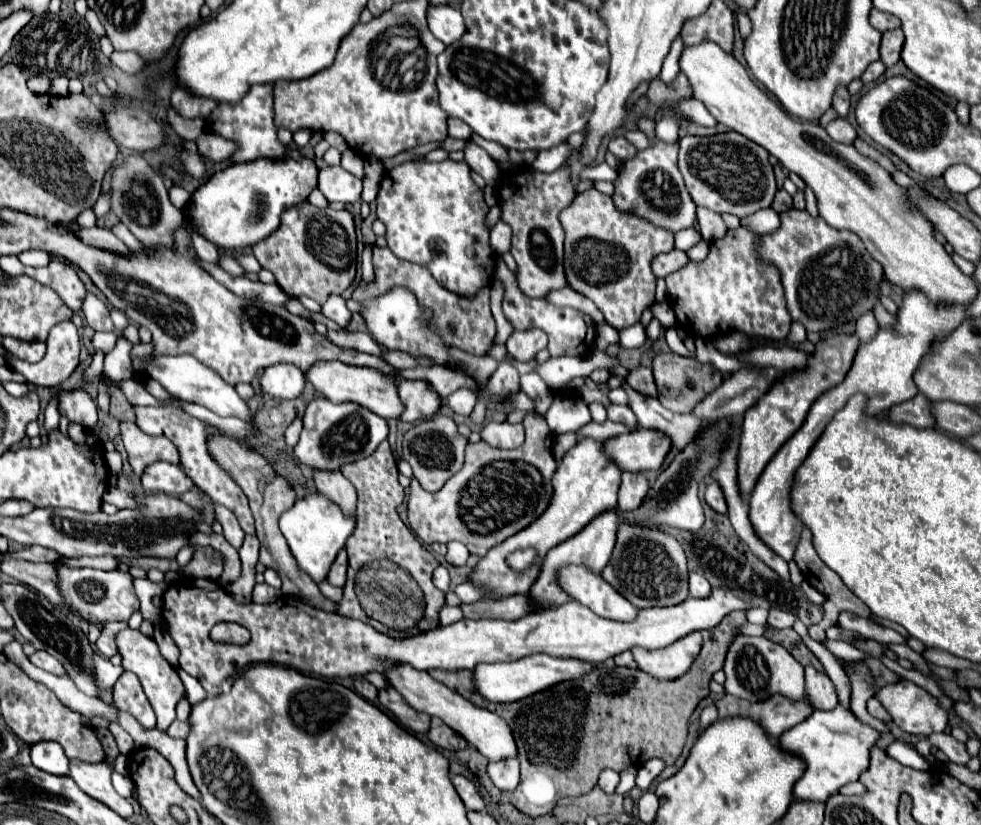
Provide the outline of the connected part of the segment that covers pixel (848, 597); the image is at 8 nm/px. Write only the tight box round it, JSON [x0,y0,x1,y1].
[793,529,871,641]

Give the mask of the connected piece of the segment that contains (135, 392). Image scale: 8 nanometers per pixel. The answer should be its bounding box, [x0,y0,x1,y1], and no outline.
[121,379,165,407]

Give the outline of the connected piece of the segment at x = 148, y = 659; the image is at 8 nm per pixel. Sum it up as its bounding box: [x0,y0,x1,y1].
[117,629,185,731]

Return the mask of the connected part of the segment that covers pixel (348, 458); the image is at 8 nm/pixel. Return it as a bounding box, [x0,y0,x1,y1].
[295,397,387,471]

